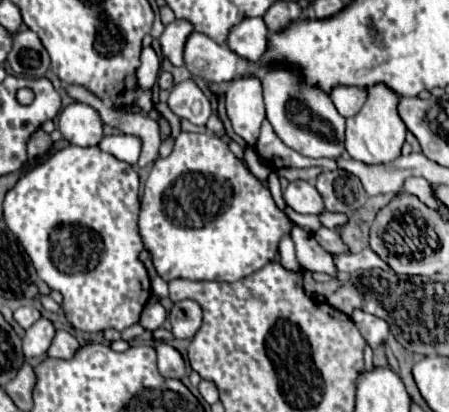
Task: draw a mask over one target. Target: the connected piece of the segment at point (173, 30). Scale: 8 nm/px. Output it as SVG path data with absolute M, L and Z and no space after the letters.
M177 19L173 23L169 23L161 35L161 49L163 49L163 55L175 65L175 67L181 67L183 65L183 47L185 47L185 41L187 37L193 33L193 25L189 21L183 21L183 19Z

